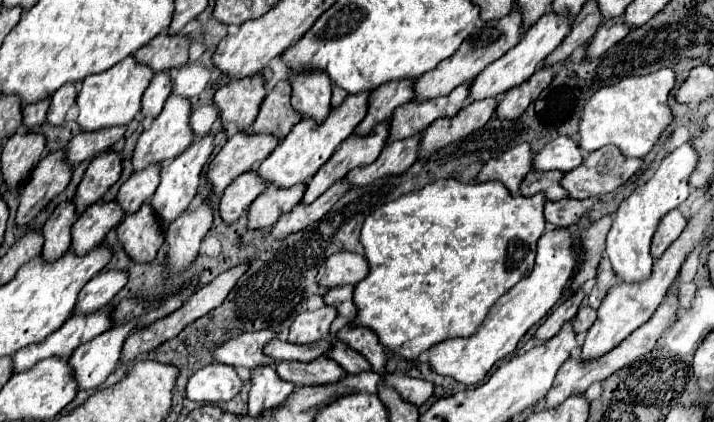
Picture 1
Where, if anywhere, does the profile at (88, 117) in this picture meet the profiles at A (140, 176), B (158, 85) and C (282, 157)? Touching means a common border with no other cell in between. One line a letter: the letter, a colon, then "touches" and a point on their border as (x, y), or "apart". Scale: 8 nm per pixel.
A: apart
B: touches (144, 91)
C: apart

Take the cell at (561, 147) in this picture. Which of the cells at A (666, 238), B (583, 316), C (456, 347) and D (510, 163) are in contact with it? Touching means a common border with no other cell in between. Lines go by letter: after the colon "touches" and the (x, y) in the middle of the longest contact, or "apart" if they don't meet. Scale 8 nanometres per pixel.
A: apart
B: apart
C: apart
D: touches (532, 160)

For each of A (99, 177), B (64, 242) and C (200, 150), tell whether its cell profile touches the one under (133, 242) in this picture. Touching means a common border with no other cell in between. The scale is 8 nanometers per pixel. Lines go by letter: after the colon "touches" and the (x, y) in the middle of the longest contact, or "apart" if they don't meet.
A: apart
B: apart
C: touches (156, 214)

